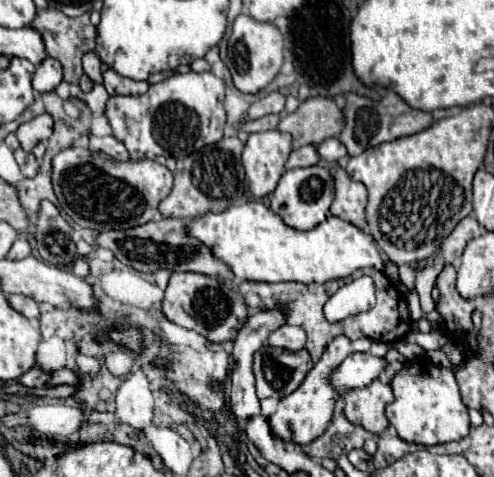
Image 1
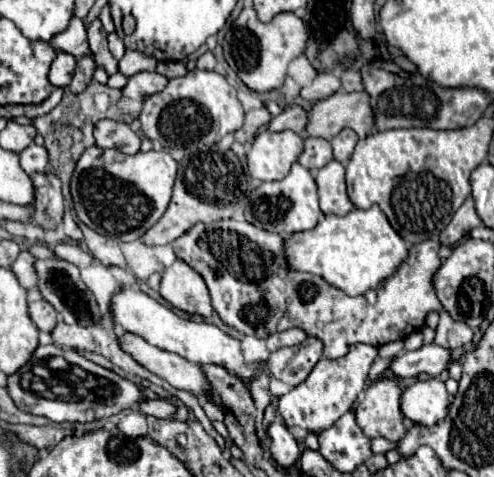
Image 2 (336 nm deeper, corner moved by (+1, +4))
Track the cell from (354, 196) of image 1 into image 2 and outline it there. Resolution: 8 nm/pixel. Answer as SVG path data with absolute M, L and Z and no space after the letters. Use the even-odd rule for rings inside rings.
M331 160L325 168L321 168L315 180L319 186L319 202L323 214L343 216L355 208L347 196L345 168L339 160Z

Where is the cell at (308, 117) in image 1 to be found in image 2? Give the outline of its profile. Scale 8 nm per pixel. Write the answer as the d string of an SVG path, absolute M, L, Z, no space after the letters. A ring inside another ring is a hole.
M335 92L315 102L309 112L305 134L331 140L343 128L355 130L359 138L373 132L373 112L365 92Z

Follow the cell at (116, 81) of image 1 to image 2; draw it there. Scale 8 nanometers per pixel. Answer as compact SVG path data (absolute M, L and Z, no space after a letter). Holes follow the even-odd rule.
M137 72L127 78L123 94L129 96L131 100L143 100L145 96L161 92L167 86L167 82L169 80L157 72Z

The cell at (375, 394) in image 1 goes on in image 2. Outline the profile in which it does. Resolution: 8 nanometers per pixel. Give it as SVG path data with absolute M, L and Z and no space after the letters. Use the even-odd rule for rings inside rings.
M381 378L363 390L357 402L357 424L365 436L375 438L383 436L391 442L397 442L405 434L403 414L399 410L401 388L395 380Z

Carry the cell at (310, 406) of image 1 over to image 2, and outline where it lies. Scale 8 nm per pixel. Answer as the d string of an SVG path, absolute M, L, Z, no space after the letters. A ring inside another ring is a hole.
M355 344L347 356L341 360L329 360L321 358L305 382L295 386L291 392L279 398L277 408L281 418L285 420L287 428L301 428L307 432L321 432L329 428L337 418L341 418L351 404L357 400L359 392L365 386L365 378L369 374L369 368L377 356L377 348L369 344Z

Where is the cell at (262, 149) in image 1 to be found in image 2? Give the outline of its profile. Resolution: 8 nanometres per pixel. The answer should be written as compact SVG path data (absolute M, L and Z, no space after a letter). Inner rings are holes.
M261 132L257 134L249 154L247 166L251 178L261 182L281 180L287 176L291 164L303 150L303 138L297 132Z

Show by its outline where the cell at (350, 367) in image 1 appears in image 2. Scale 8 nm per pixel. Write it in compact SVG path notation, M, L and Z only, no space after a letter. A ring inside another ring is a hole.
M423 344L419 350L411 350L403 356L393 358L389 368L399 378L417 376L421 372L427 372L429 376L439 376L449 362L451 352L447 348L441 348L437 344Z

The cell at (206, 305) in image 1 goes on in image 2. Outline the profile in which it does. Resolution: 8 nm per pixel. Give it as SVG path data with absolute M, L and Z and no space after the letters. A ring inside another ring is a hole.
M175 260L165 270L161 278L161 296L183 312L199 314L199 316L213 314L209 290L203 278L183 260Z

